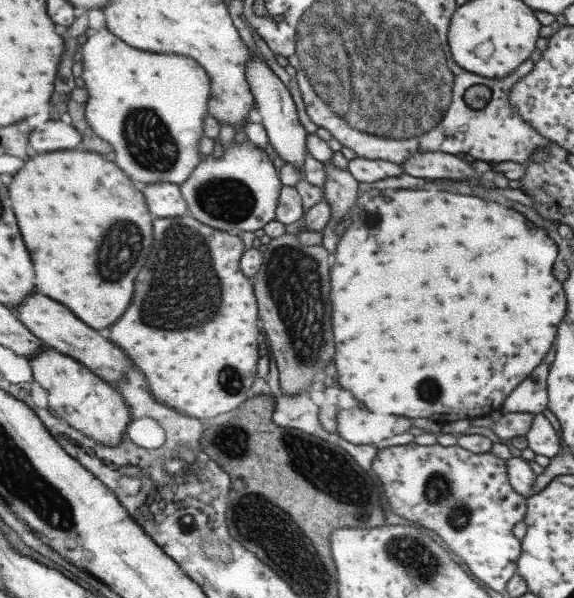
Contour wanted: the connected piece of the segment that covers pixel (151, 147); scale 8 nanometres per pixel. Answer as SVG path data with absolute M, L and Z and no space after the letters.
M91 26L88 31L84 33L85 41L82 45L82 64L84 66L84 73L80 79L81 86L88 92L88 101L86 103L85 117L89 125L98 134L98 137L104 141L108 141L114 148L116 153L116 163L118 167L128 175L132 182L138 185L158 184L163 182L172 182L180 186L186 179L189 179L190 173L196 169L198 163L202 161L202 154L200 153L200 138L204 137L204 123L209 115L208 101L212 95L212 85L210 77L207 76L206 71L194 60L183 55L176 54L158 54L151 52L144 52L138 49L133 49L125 41L116 37L106 26L98 29L93 29Z

